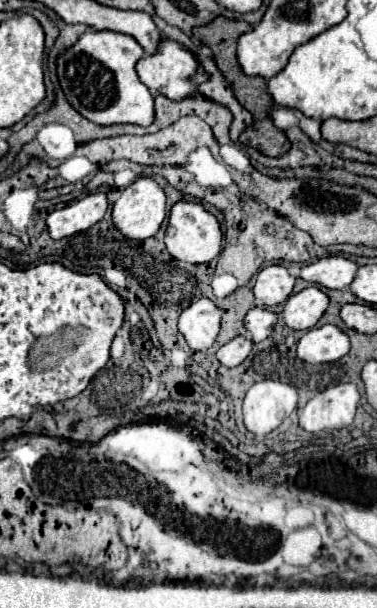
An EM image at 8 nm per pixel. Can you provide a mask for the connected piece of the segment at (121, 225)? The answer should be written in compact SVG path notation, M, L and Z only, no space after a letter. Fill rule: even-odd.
M139 178L113 204L113 224L129 240L147 240L165 220L165 194L153 178Z

